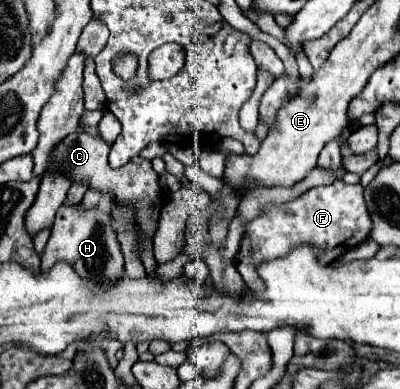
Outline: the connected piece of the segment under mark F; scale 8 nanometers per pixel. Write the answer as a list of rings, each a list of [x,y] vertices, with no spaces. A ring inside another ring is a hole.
[[[335,181],[331,185],[313,187],[291,203],[263,207],[259,217],[245,223],[241,247],[235,255],[235,267],[247,287],[263,289],[263,281],[255,273],[255,267],[259,263],[283,257],[295,245],[301,245],[305,241],[319,247],[323,251],[321,259],[331,263],[339,259],[339,249],[347,251],[359,245],[369,237],[369,233],[371,233],[371,217],[363,201],[363,187]]]

